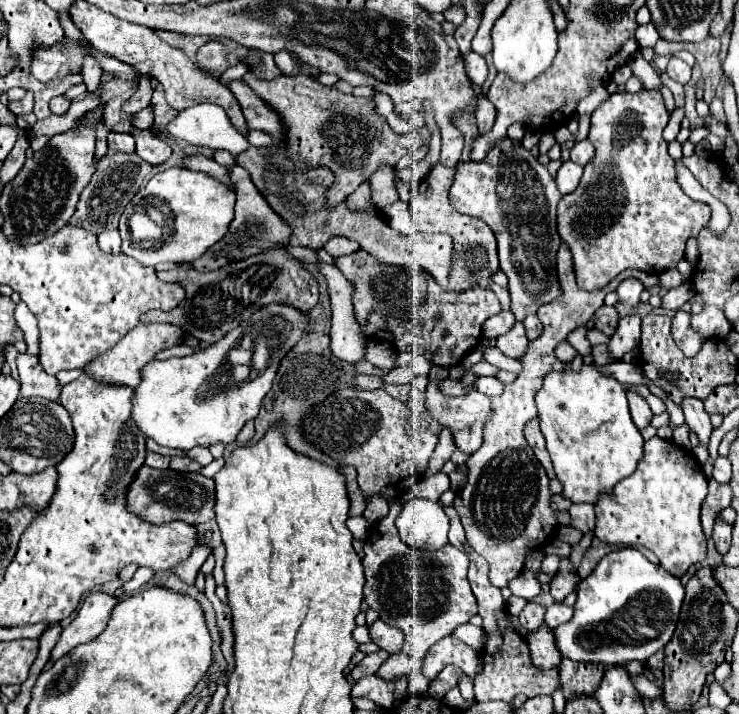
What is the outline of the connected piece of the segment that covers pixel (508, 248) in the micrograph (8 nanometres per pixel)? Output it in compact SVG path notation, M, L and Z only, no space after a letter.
M509 138L499 140L481 162L459 162L455 168L457 168L457 174L449 192L449 200L457 212L481 218L495 232L495 238L499 244L501 270L509 278L511 312L519 322L523 322L525 316L535 314L541 306L557 300L563 294L561 284L557 280L557 268L555 268L557 250L561 244L561 238L557 234L555 210L557 210L557 202L561 200L561 192L557 190L549 170L543 164L539 164L537 158L527 148L523 148L521 142L513 142Z

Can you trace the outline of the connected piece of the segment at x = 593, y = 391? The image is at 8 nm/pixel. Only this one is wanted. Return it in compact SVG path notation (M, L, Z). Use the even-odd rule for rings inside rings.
M583 366L581 372L571 372L569 368L565 372L551 372L545 386L537 394L537 408L541 432L547 442L555 476L563 484L561 496L571 500L573 504L597 504L599 496L611 494L613 486L623 478L631 476L631 472L635 472L637 464L643 458L645 440L631 420L625 388L615 378L599 374L595 366Z

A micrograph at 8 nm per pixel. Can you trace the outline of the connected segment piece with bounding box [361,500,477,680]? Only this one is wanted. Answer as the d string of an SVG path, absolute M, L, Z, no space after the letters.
M391 500L389 514L377 524L379 532L373 532L363 544L365 558L365 600L369 608L379 612L379 618L389 626L399 628L405 634L405 644L401 652L391 654L383 666L377 670L381 678L399 678L409 676L419 670L419 662L423 662L423 654L427 654L429 646L437 640L453 634L459 624L469 622L471 616L477 614L477 602L467 582L467 556L455 546L447 544L443 550L437 550L433 558L411 558L417 552L399 542L399 534L395 530L395 518L401 512L399 500Z

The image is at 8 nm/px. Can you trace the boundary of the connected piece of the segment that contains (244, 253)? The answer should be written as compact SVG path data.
M233 166L231 180L235 182L235 188L237 188L235 190L237 192L235 220L231 222L229 232L221 242L211 246L211 250L207 250L207 254L203 254L203 258L197 258L195 262L191 262L197 272L211 272L215 268L225 266L227 262L237 262L237 260L261 254L261 252L273 248L275 242L283 242L283 246L289 244L287 236L291 234L291 230L287 230L287 224L281 222L281 218L271 210L271 206L267 206L265 198L259 194L259 190L255 190L255 186L251 186L247 172L241 166Z

